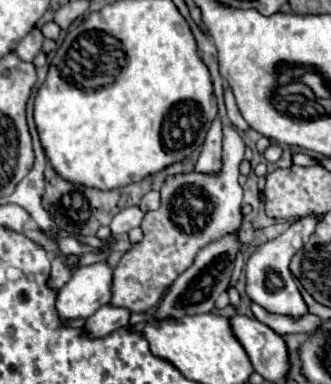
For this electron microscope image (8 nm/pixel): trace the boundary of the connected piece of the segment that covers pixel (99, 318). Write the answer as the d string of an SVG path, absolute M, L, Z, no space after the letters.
M103 305L99 311L95 311L83 325L83 333L87 337L105 337L121 327L127 325L129 321L129 311L123 307L111 307Z

